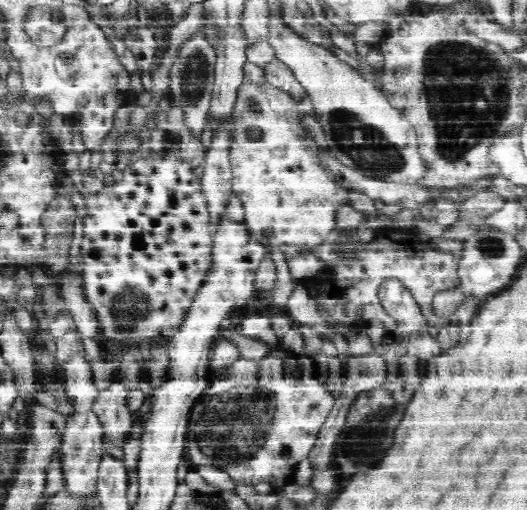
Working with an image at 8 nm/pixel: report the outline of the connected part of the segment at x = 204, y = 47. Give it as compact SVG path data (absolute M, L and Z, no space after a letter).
M199 26L187 39L183 39L183 43L177 47L173 55L173 63L169 65L169 88L166 102L181 109L185 127L194 139L204 140L203 131L205 127L208 127L210 105L216 83L217 61L214 42L210 41L206 29Z

